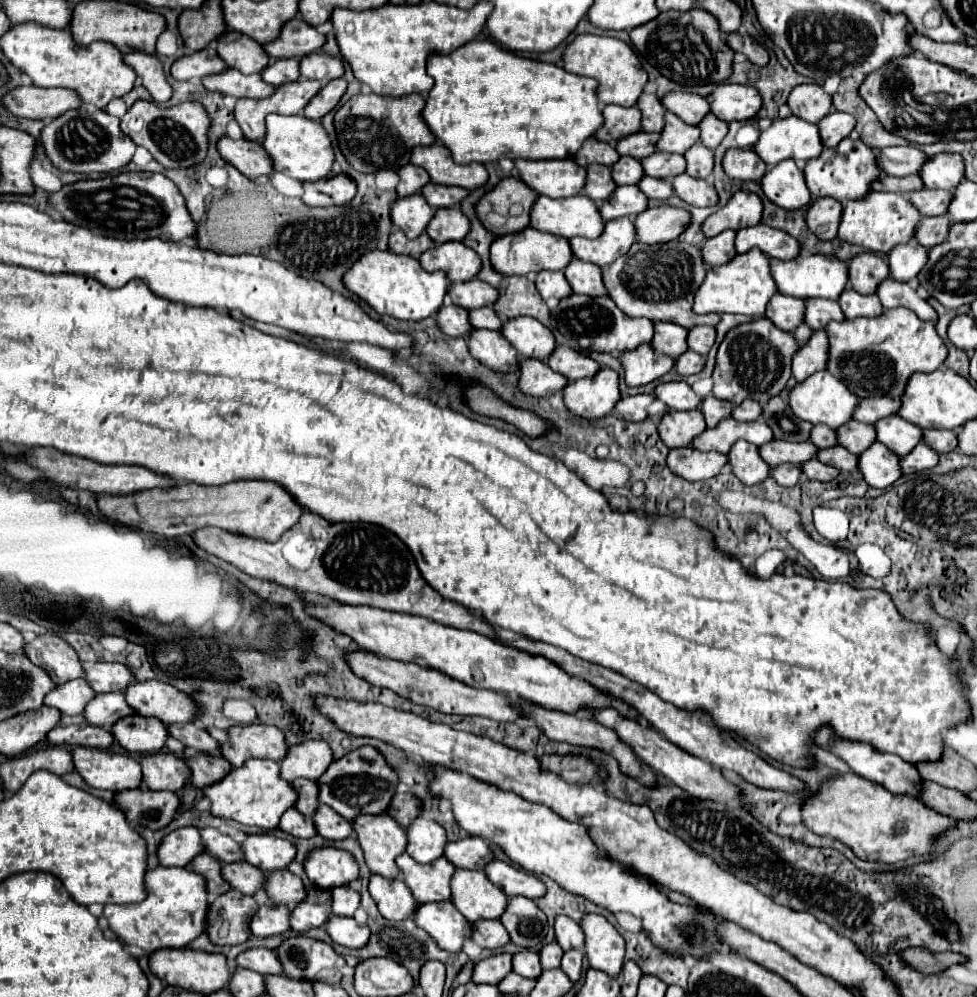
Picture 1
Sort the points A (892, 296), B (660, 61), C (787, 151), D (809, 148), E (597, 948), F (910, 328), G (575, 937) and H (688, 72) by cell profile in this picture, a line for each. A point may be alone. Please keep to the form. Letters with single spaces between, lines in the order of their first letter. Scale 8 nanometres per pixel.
A
B H
C D
E
F
G

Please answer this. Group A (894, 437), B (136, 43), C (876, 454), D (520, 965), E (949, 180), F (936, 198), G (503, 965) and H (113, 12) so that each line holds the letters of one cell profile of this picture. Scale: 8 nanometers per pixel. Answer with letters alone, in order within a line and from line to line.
A
B H
C
D
E
F
G

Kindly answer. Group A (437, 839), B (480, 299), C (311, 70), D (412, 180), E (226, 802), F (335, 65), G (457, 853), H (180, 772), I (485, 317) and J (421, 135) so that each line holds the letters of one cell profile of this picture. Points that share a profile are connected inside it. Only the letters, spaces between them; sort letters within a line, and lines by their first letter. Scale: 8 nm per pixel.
A
B
C F
D
E
G
H
I
J

